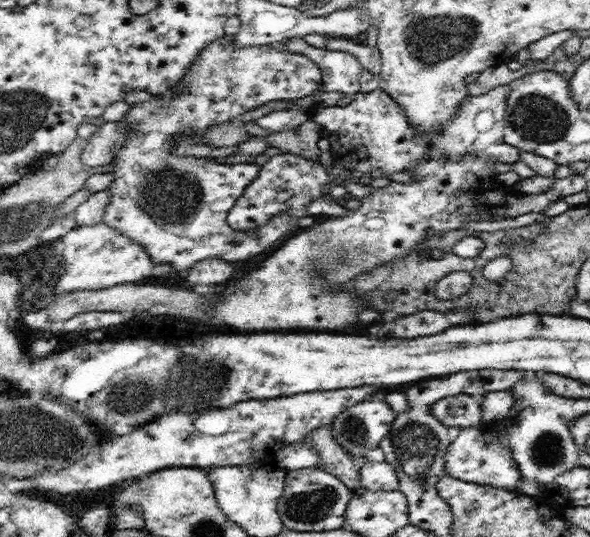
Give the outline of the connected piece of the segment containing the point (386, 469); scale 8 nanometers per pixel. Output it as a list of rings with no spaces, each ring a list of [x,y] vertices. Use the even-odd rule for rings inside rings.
[[[365,461],[360,467],[359,486],[368,491],[394,491],[398,489],[399,483],[395,469],[386,461],[383,463]]]

